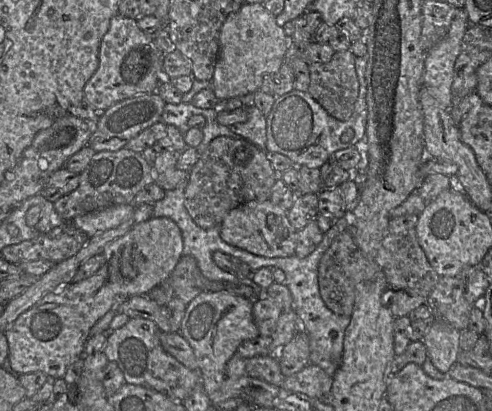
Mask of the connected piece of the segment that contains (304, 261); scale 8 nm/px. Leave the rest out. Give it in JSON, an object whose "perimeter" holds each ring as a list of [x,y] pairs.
{"perimeter":[[[347,214],[333,221],[330,229],[324,234],[315,250],[305,258],[299,258],[295,255],[267,258],[238,250],[235,250],[235,252],[231,254],[231,256],[248,264],[252,272],[262,267],[277,267],[284,272],[284,284],[289,289],[292,296],[292,310],[295,311],[300,321],[300,329],[304,329],[309,337],[309,363],[319,366],[331,378],[333,378],[341,364],[344,333],[351,319],[349,316],[336,315],[327,308],[319,293],[317,274],[319,262],[323,254],[328,250],[333,240],[340,233],[348,229],[348,219],[350,215],[351,214]]]}

